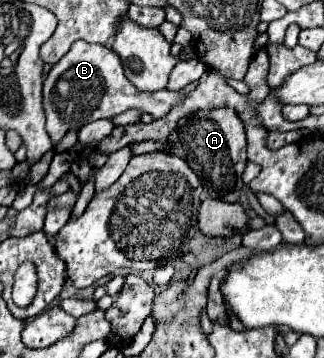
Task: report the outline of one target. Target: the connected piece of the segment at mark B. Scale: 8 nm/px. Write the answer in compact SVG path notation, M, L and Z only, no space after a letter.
M76 41L70 51L50 69L44 79L44 111L46 111L46 131L56 147L68 131L78 131L82 125L96 119L112 119L128 109L138 109L152 115L154 119L164 117L172 105L182 101L184 95L178 91L156 91L138 93L122 71L120 57L98 43Z

